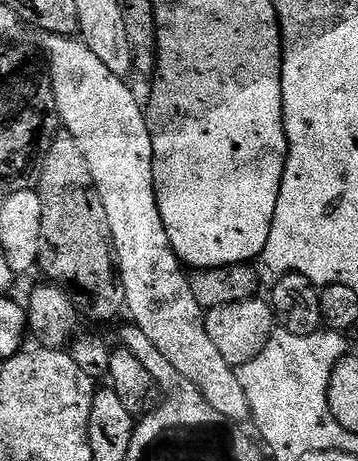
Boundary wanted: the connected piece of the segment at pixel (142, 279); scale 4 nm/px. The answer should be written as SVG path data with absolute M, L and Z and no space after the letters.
M50 34L44 35L42 39L42 51L49 61L49 75L59 111L59 123L75 139L77 146L81 146L81 154L85 154L85 162L89 162L89 174L93 174L95 189L99 191L99 197L105 206L109 230L113 230L119 282L123 285L123 293L127 299L126 311L131 311L131 316L135 319L132 320L134 327L145 330L145 334L153 341L153 346L157 346L157 350L165 354L165 359L177 371L185 374L185 378L189 378L193 386L197 386L205 402L213 406L216 417L250 421L249 402L245 398L245 392L241 390L239 373L233 365L225 362L225 358L221 358L217 346L213 346L207 329L205 309L197 302L197 298L193 298L185 265L177 258L169 242L169 234L165 234L165 222L161 222L153 186L153 142L151 131L147 129L144 105L139 105L138 98L127 85L128 81L113 74L113 70L109 70L109 66L105 66L105 62L101 62L101 58L97 58L97 54L93 54L93 50L89 50L89 46L82 39Z

